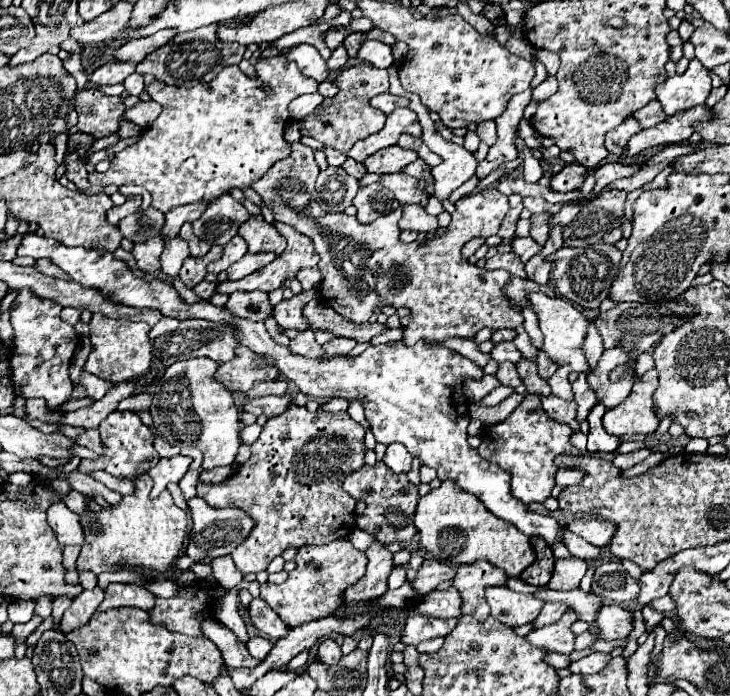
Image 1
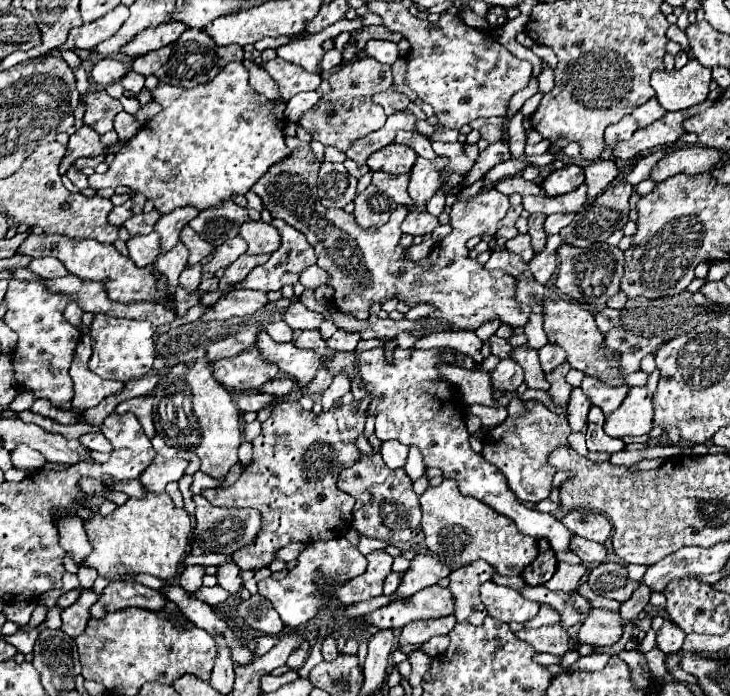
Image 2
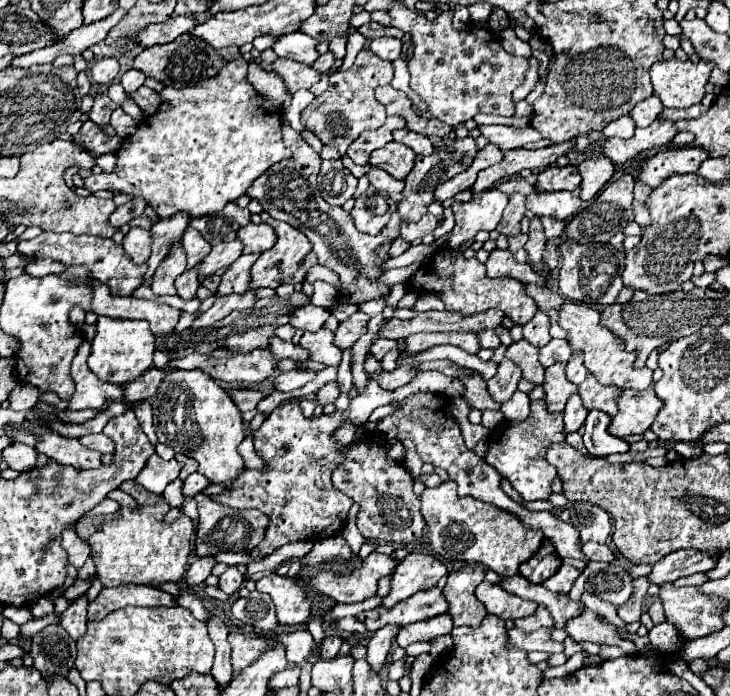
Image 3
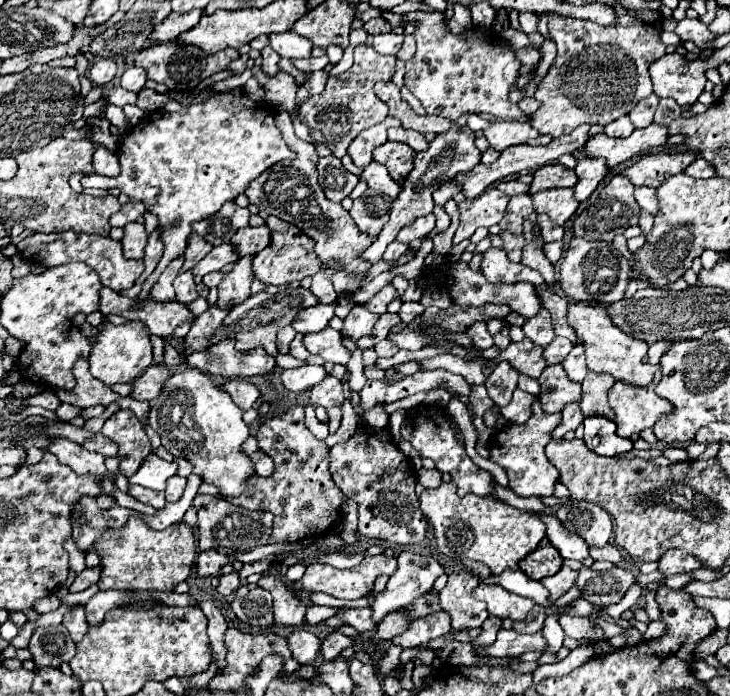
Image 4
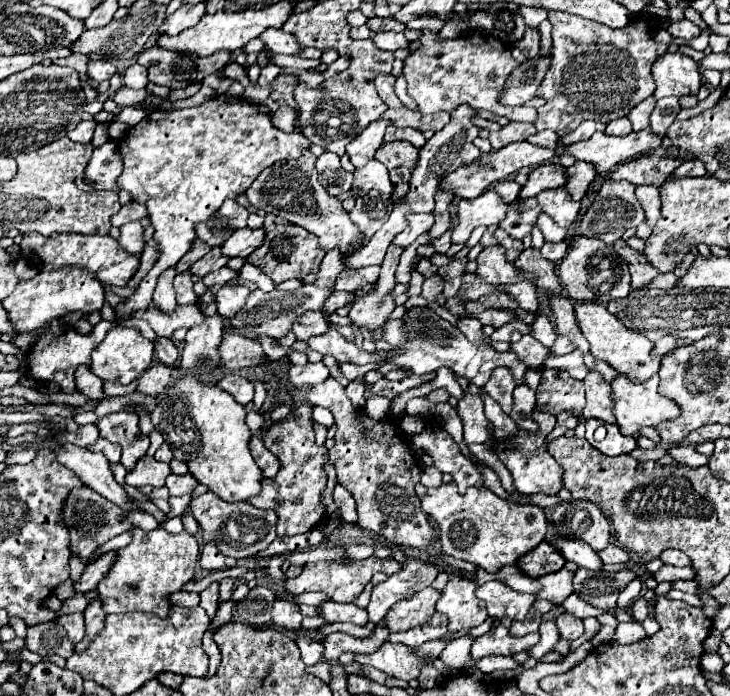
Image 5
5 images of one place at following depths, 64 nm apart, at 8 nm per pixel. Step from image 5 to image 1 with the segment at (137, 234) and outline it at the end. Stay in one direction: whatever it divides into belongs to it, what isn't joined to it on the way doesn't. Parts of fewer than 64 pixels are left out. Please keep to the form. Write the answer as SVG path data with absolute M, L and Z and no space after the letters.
M160 236L148 238L146 242L138 242L132 246L132 256L142 272L158 272L160 270L160 254L164 250L164 242Z

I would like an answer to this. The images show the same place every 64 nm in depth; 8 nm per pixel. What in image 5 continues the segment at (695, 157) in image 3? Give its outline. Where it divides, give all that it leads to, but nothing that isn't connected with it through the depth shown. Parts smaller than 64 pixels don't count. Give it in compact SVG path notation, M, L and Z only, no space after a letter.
M652 154L634 158L630 162L620 164L612 174L610 180L630 180L632 184L654 184L662 186L662 182L670 176L674 168L678 168L682 160L672 158L658 158Z

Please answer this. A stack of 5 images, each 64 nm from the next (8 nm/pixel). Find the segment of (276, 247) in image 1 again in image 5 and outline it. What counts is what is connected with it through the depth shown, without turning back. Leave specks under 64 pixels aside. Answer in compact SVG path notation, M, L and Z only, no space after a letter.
M242 228L236 230L224 244L222 244L222 254L226 256L240 256L246 258L250 252L254 252L264 240L264 230L252 230L252 228Z

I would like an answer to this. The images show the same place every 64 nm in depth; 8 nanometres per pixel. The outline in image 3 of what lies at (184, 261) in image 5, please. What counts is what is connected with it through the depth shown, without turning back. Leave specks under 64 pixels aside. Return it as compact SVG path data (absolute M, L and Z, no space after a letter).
M186 228L184 236L182 236L182 246L186 250L186 256L188 256L188 266L186 268L194 268L196 264L202 262L202 258L210 252L210 244L194 230L194 228Z

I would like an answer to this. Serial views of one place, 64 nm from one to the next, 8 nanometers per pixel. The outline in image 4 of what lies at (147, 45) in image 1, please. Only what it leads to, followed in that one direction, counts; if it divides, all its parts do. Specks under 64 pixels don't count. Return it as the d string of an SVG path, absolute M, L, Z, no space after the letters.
M190 10L186 14L172 12L162 24L154 26L154 32L150 34L150 40L154 42L172 42L176 40L182 32L194 28L202 16L202 10Z

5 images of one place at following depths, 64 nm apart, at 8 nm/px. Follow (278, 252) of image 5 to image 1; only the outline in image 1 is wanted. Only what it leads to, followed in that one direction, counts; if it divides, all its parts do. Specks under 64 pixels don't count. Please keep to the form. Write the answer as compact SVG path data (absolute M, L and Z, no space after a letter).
M274 222L274 226L288 242L286 250L280 256L276 256L266 268L242 278L242 280L220 282L216 292L226 292L226 294L232 294L236 290L272 292L272 290L284 286L284 280L296 278L298 270L318 264L318 254L314 252L314 244L308 240L308 236L296 232L294 228L290 228L282 222Z

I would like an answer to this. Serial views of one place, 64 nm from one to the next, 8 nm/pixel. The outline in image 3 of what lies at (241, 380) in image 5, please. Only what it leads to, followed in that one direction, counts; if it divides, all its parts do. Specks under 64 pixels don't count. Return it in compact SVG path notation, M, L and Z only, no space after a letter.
M230 388L228 394L230 394L230 398L234 400L234 404L236 404L242 412L246 412L246 410L254 410L256 404L264 398L262 392L258 392L258 390L250 390L250 388Z

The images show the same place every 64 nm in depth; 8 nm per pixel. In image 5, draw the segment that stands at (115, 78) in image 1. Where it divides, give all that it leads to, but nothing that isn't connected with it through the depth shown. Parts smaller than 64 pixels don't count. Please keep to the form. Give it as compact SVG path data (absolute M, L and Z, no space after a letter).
M88 60L88 78L96 84L102 80L108 80L114 72L116 72L116 66L106 60Z

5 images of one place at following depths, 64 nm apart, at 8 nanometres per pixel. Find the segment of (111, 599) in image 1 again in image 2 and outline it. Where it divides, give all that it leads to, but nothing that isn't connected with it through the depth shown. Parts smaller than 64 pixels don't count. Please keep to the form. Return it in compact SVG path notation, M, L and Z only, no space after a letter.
M114 582L104 588L98 602L90 608L90 616L106 616L108 612L127 607L146 608L146 610L162 610L168 604L166 596L158 590L152 590L138 582Z

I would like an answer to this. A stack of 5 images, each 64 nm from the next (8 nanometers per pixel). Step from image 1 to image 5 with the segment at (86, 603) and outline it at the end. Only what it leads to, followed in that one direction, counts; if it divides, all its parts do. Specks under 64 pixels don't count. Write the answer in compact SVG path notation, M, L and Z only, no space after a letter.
M76 612L76 614L62 614L58 616L58 624L62 624L68 632L68 638L72 644L80 642L84 636L84 614Z

